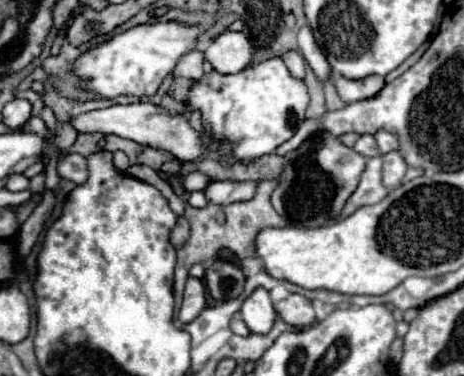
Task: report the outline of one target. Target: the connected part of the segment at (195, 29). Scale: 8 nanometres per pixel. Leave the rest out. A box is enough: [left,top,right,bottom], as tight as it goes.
[72,20,200,100]

